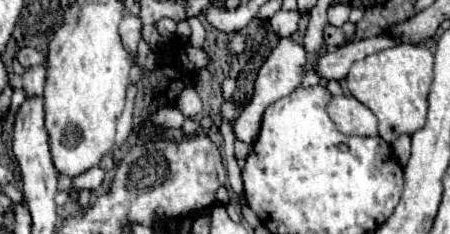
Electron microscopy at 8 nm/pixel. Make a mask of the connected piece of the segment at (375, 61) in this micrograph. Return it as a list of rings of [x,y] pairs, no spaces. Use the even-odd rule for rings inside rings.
[[[397,43],[395,47],[383,49],[369,55],[349,69],[345,83],[349,93],[373,111],[379,121],[379,135],[393,143],[399,135],[413,135],[423,127],[427,115],[427,93],[433,81],[433,53],[425,45]]]

